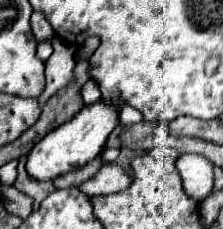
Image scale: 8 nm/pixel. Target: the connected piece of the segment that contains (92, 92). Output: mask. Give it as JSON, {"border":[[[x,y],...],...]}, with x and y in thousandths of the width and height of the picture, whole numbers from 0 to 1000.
{"border":[[[390,358],[390,367],[372,376],[363,410],[372,410],[372,437],[381,437],[390,454],[417,454],[417,445],[435,445],[435,437],[453,428],[453,402],[444,402],[444,384],[426,376],[426,358]]]}

